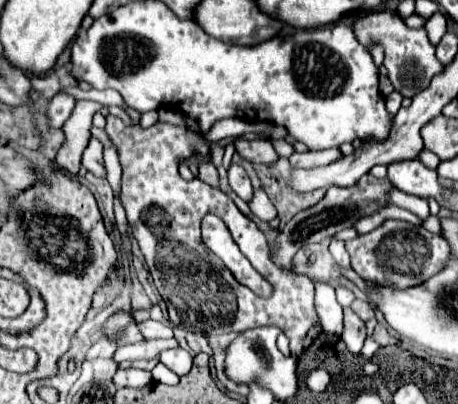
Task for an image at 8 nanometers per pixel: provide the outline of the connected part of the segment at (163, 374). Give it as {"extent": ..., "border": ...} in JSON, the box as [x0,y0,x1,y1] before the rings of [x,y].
{"extent":[151,364,179,386],"border":[[[157,364],[157,366],[151,370],[151,374],[153,374],[153,380],[157,380],[157,382],[161,382],[161,384],[173,386],[173,384],[179,382],[179,376],[173,374],[173,370],[169,370],[167,366],[161,366],[161,364]]]}

